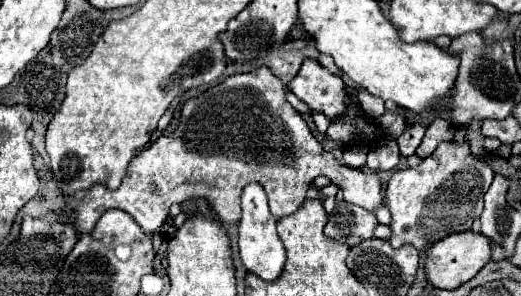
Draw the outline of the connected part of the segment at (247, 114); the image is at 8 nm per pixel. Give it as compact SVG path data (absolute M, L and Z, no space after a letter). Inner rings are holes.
M262 66L248 74L232 74L218 86L190 98L184 104L178 128L168 136L160 136L152 146L132 158L116 190L96 184L86 192L74 208L76 228L78 232L92 232L106 210L120 208L128 212L146 234L156 234L170 216L170 206L190 198L204 198L220 222L230 228L240 220L240 192L244 184L250 182L262 185L272 215L281 219L302 206L308 186L322 174L342 188L344 200L352 204L374 210L384 202L378 174L346 168L328 154L310 134L302 116L284 100L284 84L280 78Z

